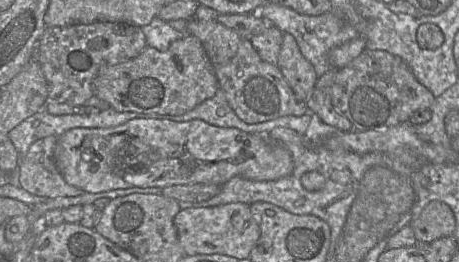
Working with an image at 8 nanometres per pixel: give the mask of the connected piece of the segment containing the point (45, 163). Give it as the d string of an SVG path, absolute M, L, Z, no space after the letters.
M48 136L31 144L27 154L19 161L19 183L20 187L30 194L46 198L75 197L83 191L69 185L57 168L54 151L58 137Z

